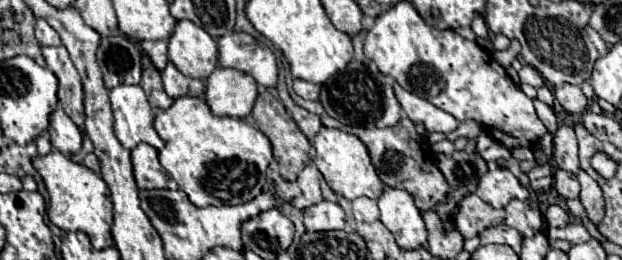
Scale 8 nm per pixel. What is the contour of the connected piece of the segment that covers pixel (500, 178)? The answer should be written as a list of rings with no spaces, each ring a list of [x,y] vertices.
[[[504,167],[488,171],[480,179],[476,195],[492,207],[506,207],[512,199],[530,199],[530,191],[518,181],[518,177],[510,169]]]

